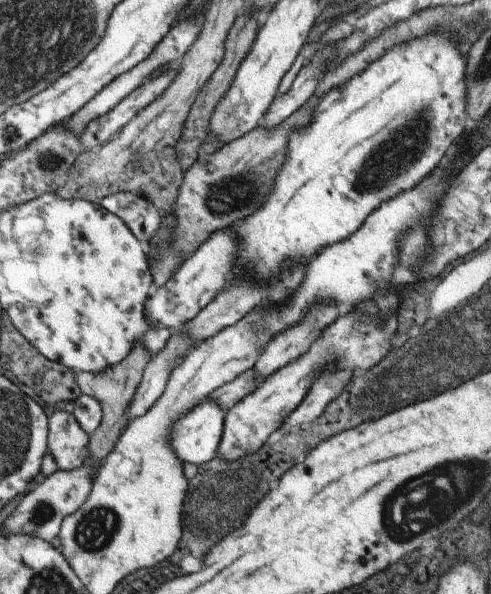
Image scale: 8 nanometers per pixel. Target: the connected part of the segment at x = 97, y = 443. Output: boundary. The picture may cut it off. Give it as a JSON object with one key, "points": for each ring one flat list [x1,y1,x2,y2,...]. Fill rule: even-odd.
{"points":[[136,342,129,354,118,363,105,367,101,372,77,371,74,377,82,394,94,397,99,401,101,407,100,425,89,436,87,445,88,458,93,461,93,468,96,469,102,462,105,455,113,448,124,425,128,422,125,418,124,410,131,400,132,394,136,391,141,380,141,375,145,365,151,360,151,353,144,347,144,344]]}

